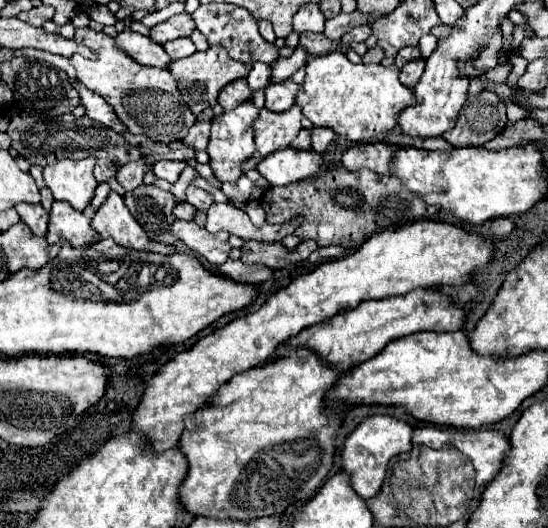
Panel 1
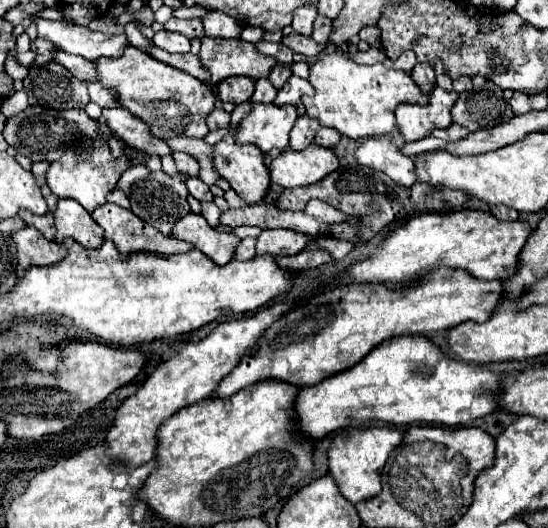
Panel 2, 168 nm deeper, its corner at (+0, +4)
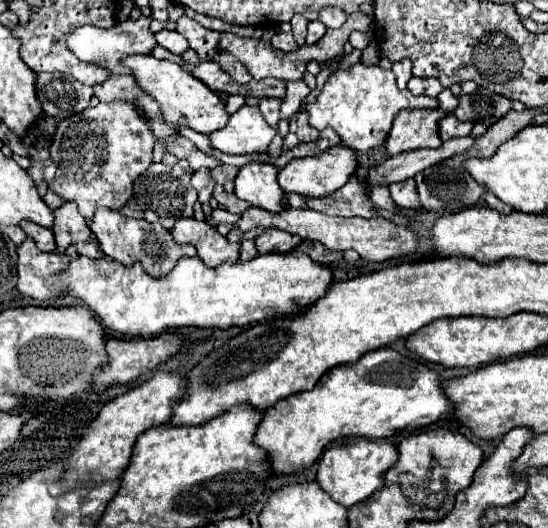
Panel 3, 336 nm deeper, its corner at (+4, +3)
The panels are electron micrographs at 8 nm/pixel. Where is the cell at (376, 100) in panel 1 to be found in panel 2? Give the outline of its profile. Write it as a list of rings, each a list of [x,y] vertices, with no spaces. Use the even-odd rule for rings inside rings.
[[[343,53],[323,55],[311,65],[309,83],[315,87],[313,97],[305,97],[301,103],[309,117],[317,119],[323,127],[335,127],[349,139],[381,137],[395,129],[395,107],[401,103],[427,105],[429,97],[417,89],[411,75],[405,71],[387,69],[383,63],[357,65]]]

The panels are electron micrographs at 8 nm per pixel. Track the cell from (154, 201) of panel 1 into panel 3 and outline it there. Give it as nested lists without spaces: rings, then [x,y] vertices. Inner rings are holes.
[[[151,164],[141,178],[133,184],[133,202],[141,206],[145,212],[147,222],[159,222],[165,226],[165,230],[171,230],[179,218],[193,216],[193,204],[197,200],[197,192],[191,188],[189,178],[193,170],[183,170],[177,164],[175,166],[163,166],[163,164]]]

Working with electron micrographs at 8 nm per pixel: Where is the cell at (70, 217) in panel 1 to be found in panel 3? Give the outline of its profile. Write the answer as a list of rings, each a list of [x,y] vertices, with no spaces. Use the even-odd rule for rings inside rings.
[[[65,202],[55,210],[55,224],[53,234],[57,242],[57,250],[63,254],[67,246],[75,246],[79,254],[85,254],[89,258],[101,258],[103,252],[99,248],[97,238],[93,238],[93,232],[87,224],[87,220],[77,212],[77,204]]]

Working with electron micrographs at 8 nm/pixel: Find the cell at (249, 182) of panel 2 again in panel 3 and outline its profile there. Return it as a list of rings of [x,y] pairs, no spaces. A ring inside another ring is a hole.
[[[253,162],[245,164],[235,178],[235,196],[251,202],[253,206],[281,212],[283,190],[277,184],[277,168],[267,162]]]

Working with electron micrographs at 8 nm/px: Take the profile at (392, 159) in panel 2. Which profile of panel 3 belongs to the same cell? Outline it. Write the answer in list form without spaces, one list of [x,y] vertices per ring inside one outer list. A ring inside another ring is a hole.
[[[409,178],[405,182],[393,182],[389,184],[389,192],[393,202],[399,208],[419,208],[419,198],[417,198],[417,190],[415,190],[415,180]]]

